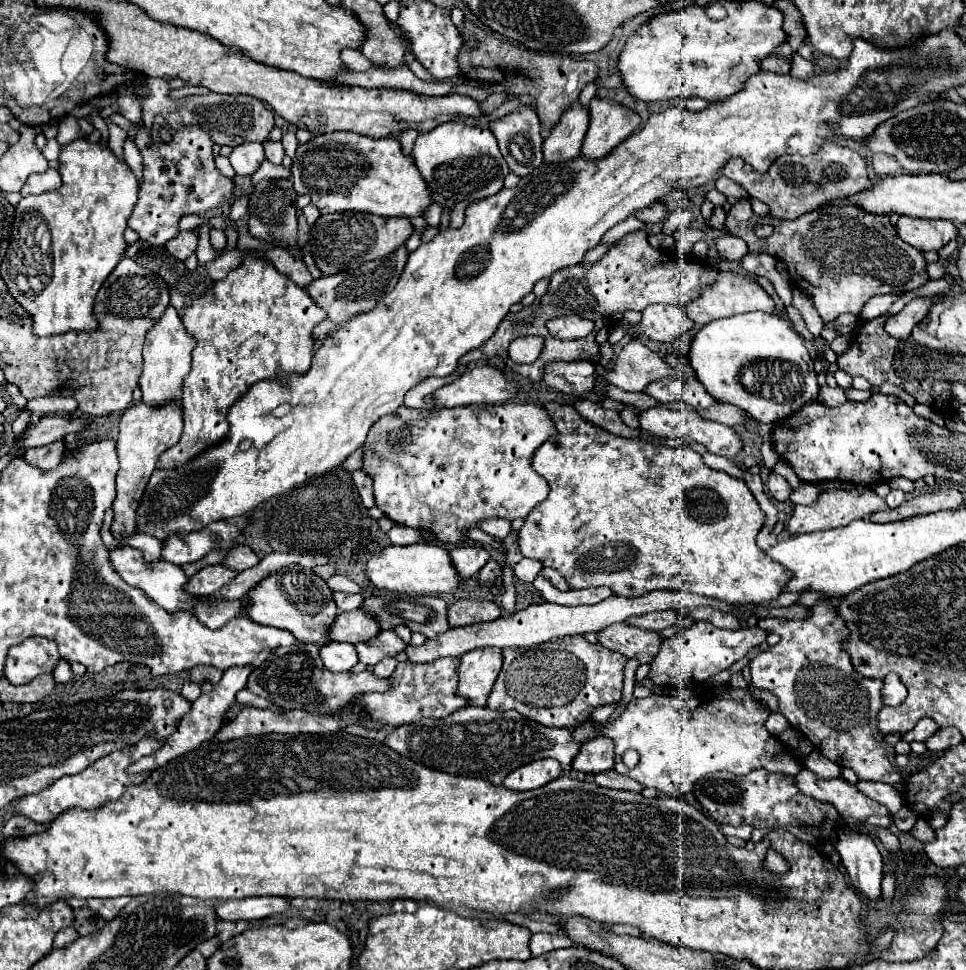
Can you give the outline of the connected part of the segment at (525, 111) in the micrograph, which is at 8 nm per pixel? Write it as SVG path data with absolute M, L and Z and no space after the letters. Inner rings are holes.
M522 104L520 110L510 112L494 122L490 122L490 130L498 140L498 146L510 166L510 170L518 176L528 176L534 168L542 164L542 136L540 136L540 120L532 106ZM510 142L516 142L522 148L524 160L518 162L510 154Z

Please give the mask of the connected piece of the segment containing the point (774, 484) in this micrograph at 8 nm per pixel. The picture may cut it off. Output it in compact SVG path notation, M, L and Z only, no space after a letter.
M770 474L770 476L768 476L768 490L770 490L770 494L772 494L778 502L786 502L786 500L790 498L790 494L794 492L792 486L790 486L782 476L778 476L778 474Z

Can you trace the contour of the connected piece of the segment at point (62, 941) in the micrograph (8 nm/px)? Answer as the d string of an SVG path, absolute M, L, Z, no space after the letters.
M68 926L68 928L64 928L64 930L60 930L58 934L56 934L56 938L54 938L54 946L66 946L66 944L70 944L70 942L74 942L78 938L78 932L72 928L72 926Z

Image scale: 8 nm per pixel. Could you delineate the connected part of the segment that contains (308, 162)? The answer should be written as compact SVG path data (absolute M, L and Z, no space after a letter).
M332 132L332 134L320 134L314 136L310 142L300 144L292 162L292 180L298 194L310 194L312 204L322 214L332 212L368 212L378 216L422 216L424 208L432 204L430 192L426 182L420 178L420 172L416 170L416 164L412 158L406 158L400 152L400 144L394 138L368 138L354 132Z

